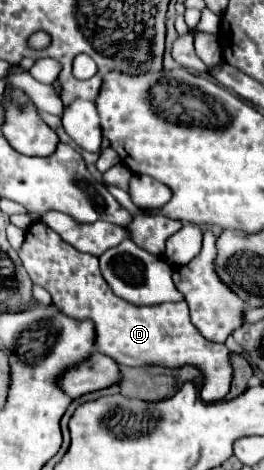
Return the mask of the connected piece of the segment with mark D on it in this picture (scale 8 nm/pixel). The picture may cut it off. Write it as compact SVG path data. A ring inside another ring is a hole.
M41 219L27 227L19 257L31 281L51 293L53 303L59 307L59 311L71 319L91 319L95 323L95 351L129 367L195 365L205 375L201 387L201 399L205 403L223 399L227 395L233 375L229 349L225 345L203 339L203 335L195 331L195 325L189 321L189 307L185 301L161 303L155 307L137 307L119 299L101 277L97 257L81 253L65 243Z

